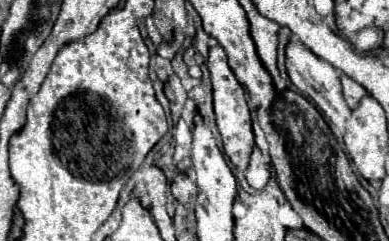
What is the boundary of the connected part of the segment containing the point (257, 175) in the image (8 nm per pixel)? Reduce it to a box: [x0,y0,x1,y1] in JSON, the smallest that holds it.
[245,152,269,190]

